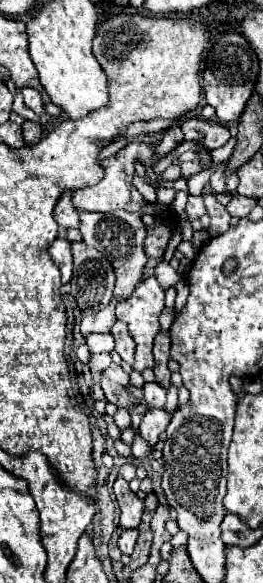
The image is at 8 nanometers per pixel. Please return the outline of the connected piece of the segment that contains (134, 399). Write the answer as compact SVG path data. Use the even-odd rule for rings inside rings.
M101 379L101 387L103 387L105 397L107 397L109 403L113 403L115 407L121 407L129 413L145 401L143 399L143 389L139 389L139 387L123 387L123 385L113 383L109 379Z

